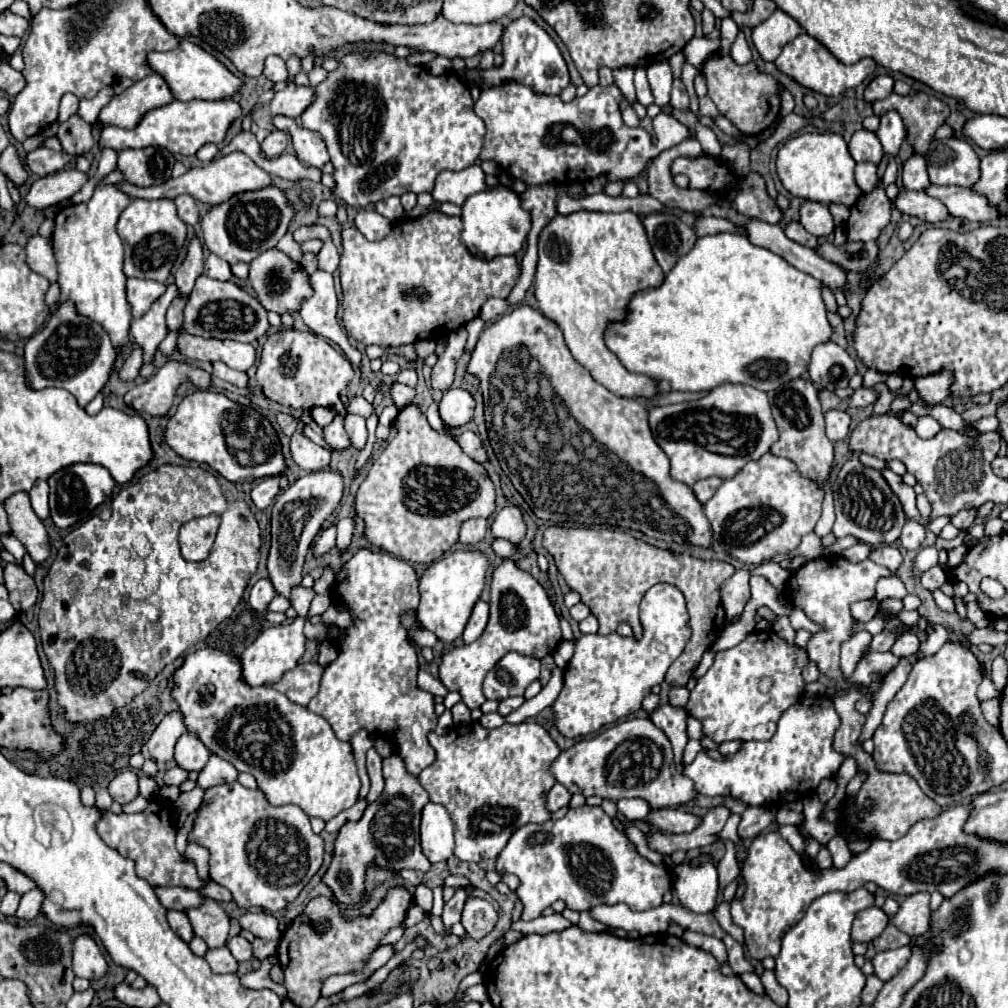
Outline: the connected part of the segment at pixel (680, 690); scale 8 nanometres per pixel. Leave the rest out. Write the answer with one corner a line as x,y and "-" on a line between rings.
672,686
670,688
670,704
672,706
686,706
688,694
690,694
690,690
684,686

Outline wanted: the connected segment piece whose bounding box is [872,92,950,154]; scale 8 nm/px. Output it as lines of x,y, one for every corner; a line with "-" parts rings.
892,92
884,100
876,100
872,106
876,116
882,116
884,112
896,108
904,120
912,120
912,130
908,130
908,138
918,154
926,154
934,132
944,124
950,112
942,100
924,92
912,96
898,96

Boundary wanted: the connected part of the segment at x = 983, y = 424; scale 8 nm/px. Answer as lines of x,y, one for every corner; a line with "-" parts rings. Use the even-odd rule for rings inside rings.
992,416
992,418
982,418
980,422
972,422
972,426
980,432
992,432
992,430
1000,428
1000,422
998,422
996,416

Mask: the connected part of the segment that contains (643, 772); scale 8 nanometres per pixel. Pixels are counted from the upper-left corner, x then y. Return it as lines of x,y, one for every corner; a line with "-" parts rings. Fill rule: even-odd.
630,718
596,734
594,738
576,742
556,758
552,774
570,792
582,792
584,796
596,794
612,802
618,802
620,798
644,798
652,808
662,808
684,804
696,796
692,780
682,776
674,766
668,736
654,726
650,718
-
658,754
662,756
660,768

